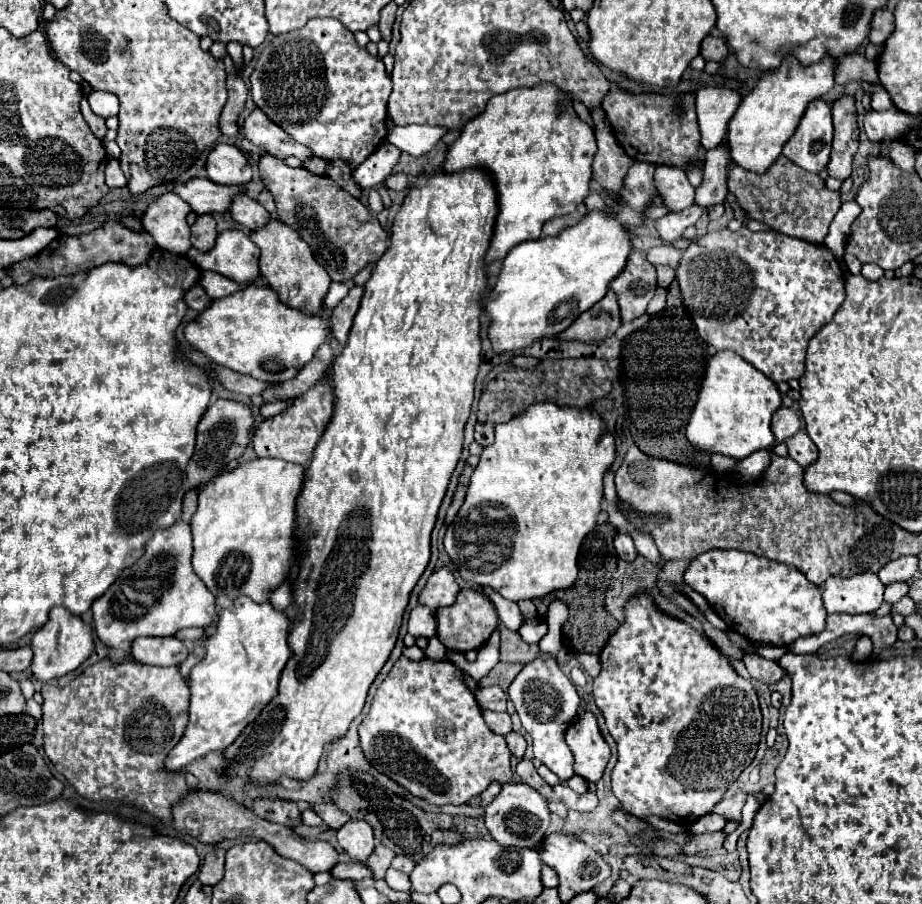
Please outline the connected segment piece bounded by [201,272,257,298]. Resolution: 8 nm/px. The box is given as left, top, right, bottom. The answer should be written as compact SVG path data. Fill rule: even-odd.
M203 272L203 276L201 276L201 286L207 290L207 294L209 294L211 298L225 298L225 296L237 292L237 290L243 290L243 288L255 284L255 282L257 282L257 280L237 284L237 282L225 278L225 276L217 274L217 272Z

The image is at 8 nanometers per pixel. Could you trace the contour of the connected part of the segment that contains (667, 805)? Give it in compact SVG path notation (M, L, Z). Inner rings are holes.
M641 594L637 598L631 598L625 604L625 616L627 616L625 622L609 638L607 646L599 654L601 672L593 682L595 704L597 704L597 708L601 710L601 714L605 718L609 734L617 742L617 764L613 768L611 788L613 788L613 794L623 804L625 812L629 812L633 816L643 818L643 816L651 816L653 814L653 816L661 816L661 818L669 818L669 820L681 820L683 824L691 824L691 822L699 820L701 816L705 816L705 814L709 814L713 810L713 806L723 798L727 788L739 778L739 774L755 758L759 736L761 736L761 710L759 710L757 692L755 692L755 688L753 688L753 684L749 680L743 680L731 668L731 664L717 652L717 648L707 638L703 638L701 634L691 630L687 624L659 614L659 610L653 606L653 602L645 594Z

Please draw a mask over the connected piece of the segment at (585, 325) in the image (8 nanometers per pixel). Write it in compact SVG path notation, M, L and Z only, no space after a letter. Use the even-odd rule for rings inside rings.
M609 290L605 298L597 302L597 306L589 308L585 314L581 314L573 322L573 326L557 334L557 340L593 344L593 342L601 342L613 336L619 326L621 326L621 316L619 316L617 296L613 294L613 290Z

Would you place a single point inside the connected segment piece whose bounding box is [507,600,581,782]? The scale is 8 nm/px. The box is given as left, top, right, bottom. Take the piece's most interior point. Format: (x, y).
(544, 698)

